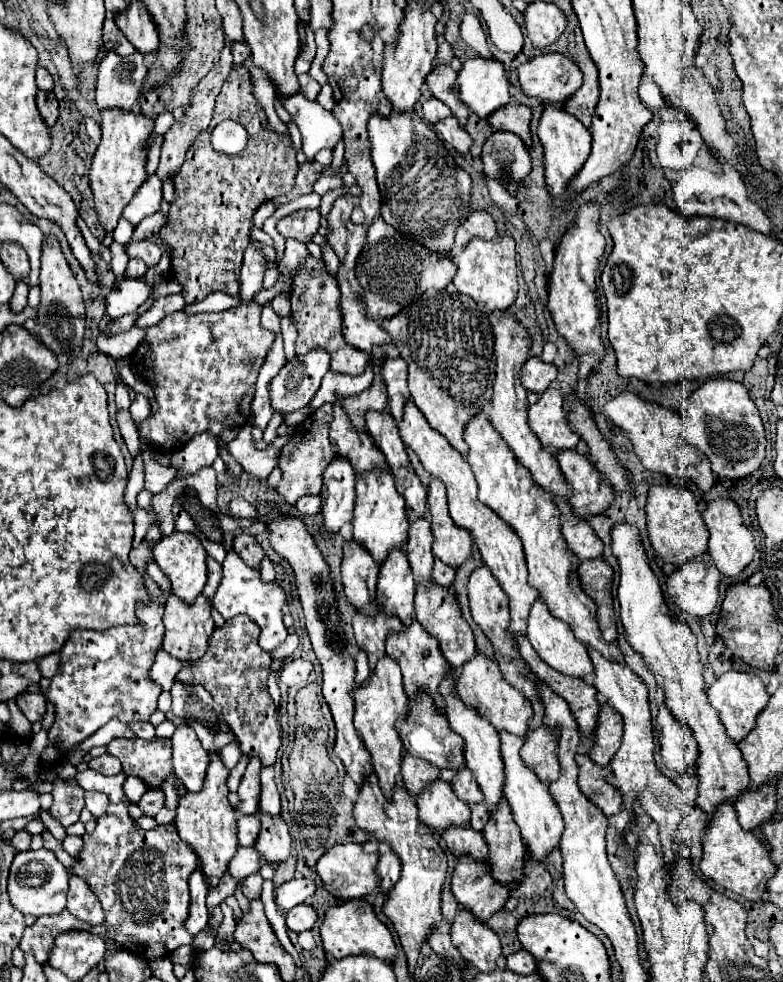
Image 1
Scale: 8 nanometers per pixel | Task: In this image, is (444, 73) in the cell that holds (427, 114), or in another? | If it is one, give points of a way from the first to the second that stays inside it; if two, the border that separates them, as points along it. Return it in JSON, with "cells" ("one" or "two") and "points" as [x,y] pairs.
{"cells":"two","points":[[433,97],[446,104],[452,111],[452,115]]}

